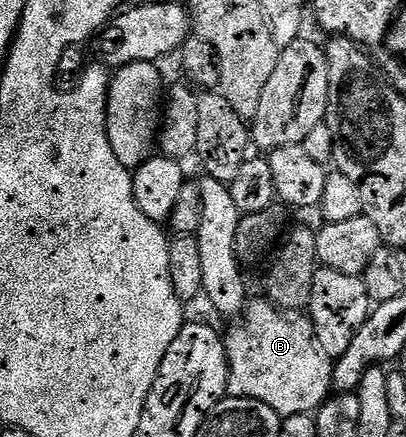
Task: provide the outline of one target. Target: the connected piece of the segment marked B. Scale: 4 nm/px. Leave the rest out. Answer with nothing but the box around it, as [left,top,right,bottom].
[227,298,332,418]

